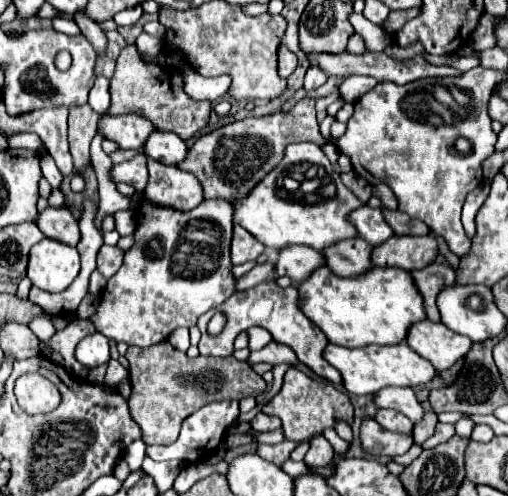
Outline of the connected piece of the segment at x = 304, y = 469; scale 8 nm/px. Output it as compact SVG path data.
M287 460L281 468L283 468L291 478L295 478L295 476L299 476L299 474L309 474L309 472L311 472L309 466L305 466L303 462L293 462L293 460Z

